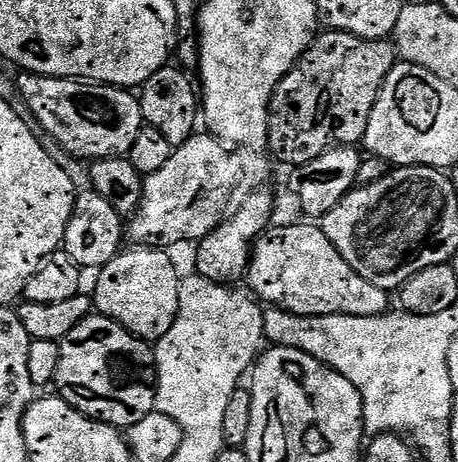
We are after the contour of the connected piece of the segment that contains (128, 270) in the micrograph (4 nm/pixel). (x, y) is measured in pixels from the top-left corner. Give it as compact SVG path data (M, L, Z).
M139 246L137 248L123 249L112 261L97 271L98 279L92 289L92 306L97 313L105 318L119 322L128 332L137 338L142 338L151 344L157 343L172 328L180 308L180 273L174 267L174 262L169 258L167 251L153 246Z

